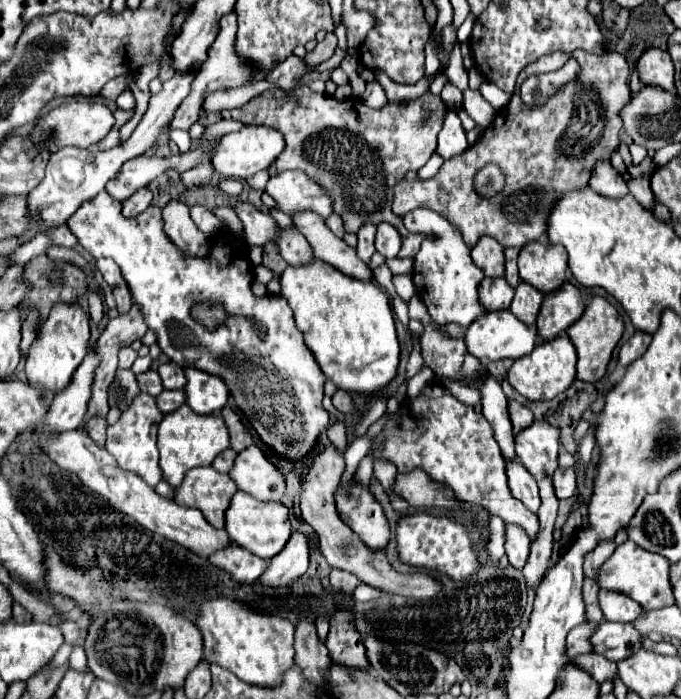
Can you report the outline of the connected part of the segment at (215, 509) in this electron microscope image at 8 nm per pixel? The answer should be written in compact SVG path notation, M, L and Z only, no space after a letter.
M212 467L190 469L184 481L174 489L174 501L184 507L196 507L204 513L204 519L216 527L224 527L224 511L236 493L236 483Z

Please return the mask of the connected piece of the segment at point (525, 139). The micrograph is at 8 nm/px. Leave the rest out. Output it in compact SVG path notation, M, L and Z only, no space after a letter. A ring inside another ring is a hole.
M586 51L552 53L538 59L518 75L510 103L494 115L494 121L474 145L450 161L444 161L432 179L402 179L394 187L392 211L406 215L416 207L426 207L436 213L440 209L440 215L456 225L468 247L474 247L482 235L494 237L502 247L522 247L530 241L546 241L548 217L556 201L568 191L588 187L596 161L610 161L620 145L622 121L618 113L630 101L628 75L630 65L626 57L616 51L604 55L592 55ZM570 57L582 67L578 79L550 97L546 105L526 107L520 99L522 81L530 75L556 71ZM490 163L500 167L506 185L496 197L484 199L474 189L474 177Z

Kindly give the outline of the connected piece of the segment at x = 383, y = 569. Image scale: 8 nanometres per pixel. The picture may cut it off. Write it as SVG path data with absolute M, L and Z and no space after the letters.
M334 445L316 449L314 455L308 459L308 463L312 465L312 469L304 477L304 487L300 491L300 501L302 501L300 509L302 509L304 521L316 531L318 541L320 541L320 551L326 557L326 561L330 563L330 567L344 569L344 571L356 575L362 583L376 587L380 591L386 591L392 595L402 595L402 597L412 597L412 599L432 599L432 597L436 597L436 593L440 593L440 589L444 589L438 579L434 579L432 575L428 575L424 571L414 571L414 573L394 571L384 553L370 551L362 543L362 539L340 519L332 493L344 471L344 457Z

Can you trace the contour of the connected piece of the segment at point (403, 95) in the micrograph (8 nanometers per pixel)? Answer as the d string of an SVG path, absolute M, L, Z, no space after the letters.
M440 67L432 77L428 77L428 75L424 75L418 83L414 83L414 85L402 85L402 83L394 83L392 79L388 79L382 71L374 71L374 75L376 75L376 81L382 85L382 89L386 91L386 97L388 97L388 101L390 103L396 103L396 105L402 105L402 103L408 103L408 101L414 101L414 99L418 99L422 93L426 93L428 91L428 87L430 87L430 83L436 79L436 75L438 73L442 73L444 69Z

